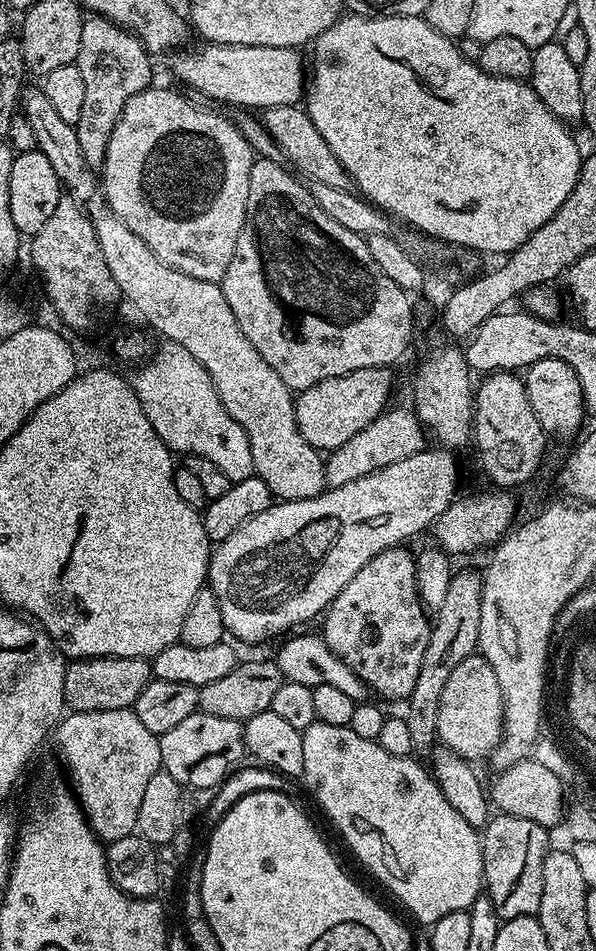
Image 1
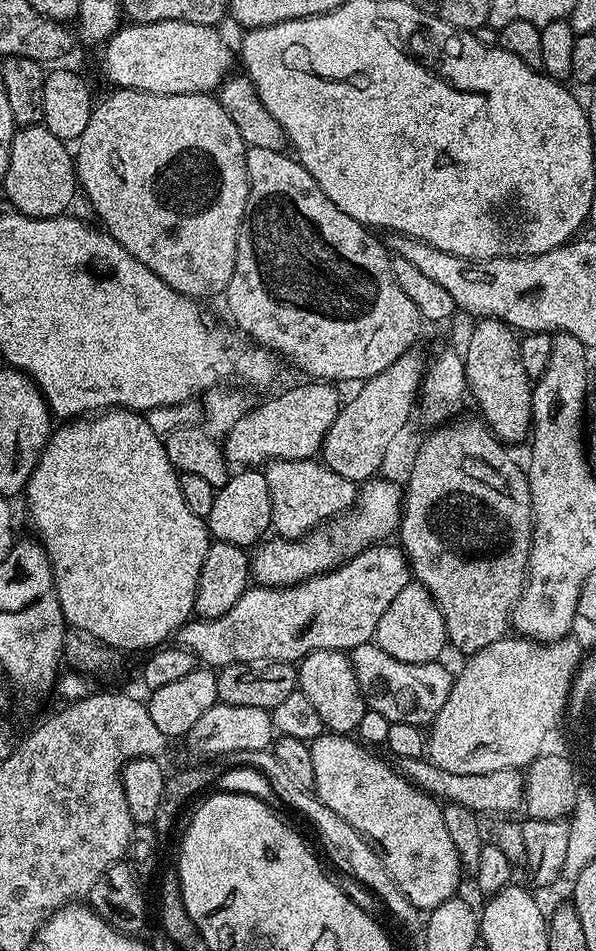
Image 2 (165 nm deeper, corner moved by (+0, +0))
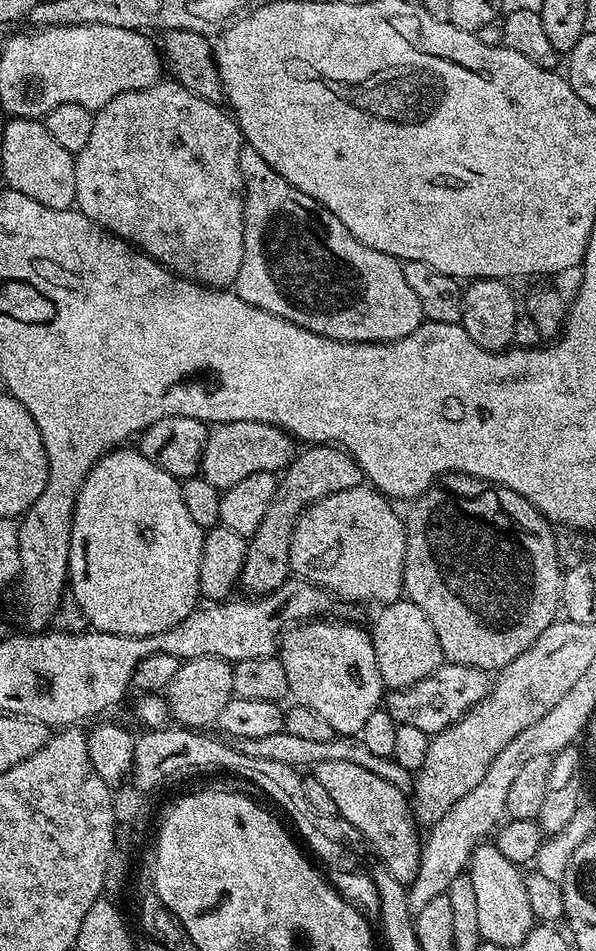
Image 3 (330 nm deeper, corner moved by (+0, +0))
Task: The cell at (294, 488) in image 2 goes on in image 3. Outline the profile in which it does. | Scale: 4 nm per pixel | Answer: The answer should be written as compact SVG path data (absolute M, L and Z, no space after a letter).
M371 486L338 490L309 504L294 526L290 542L290 566L299 579L317 584L333 597L361 600L364 604L383 606L401 599L404 591L404 559L406 530L401 513L396 513L393 501Z

